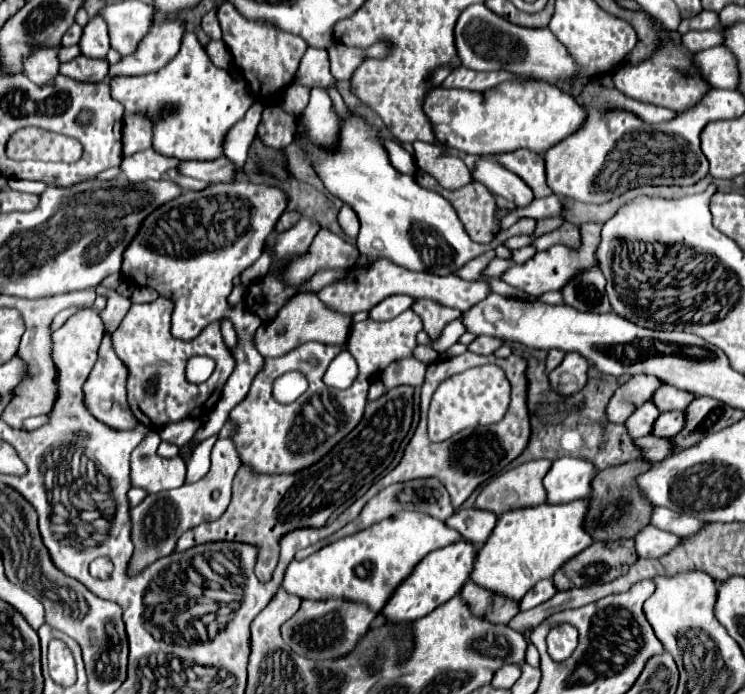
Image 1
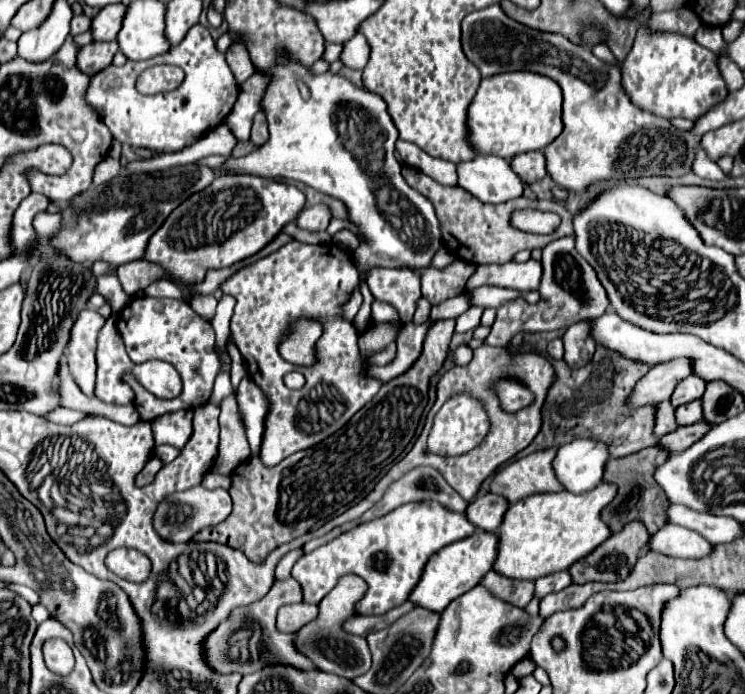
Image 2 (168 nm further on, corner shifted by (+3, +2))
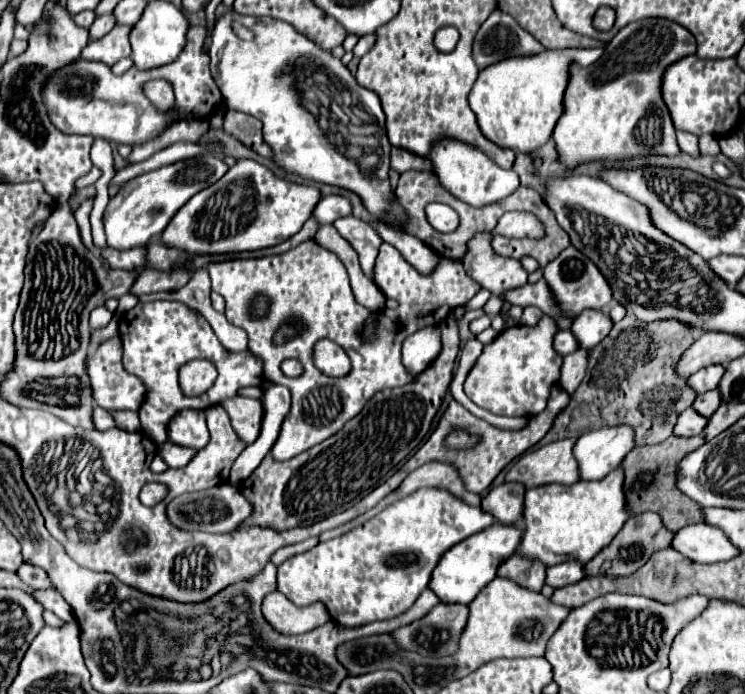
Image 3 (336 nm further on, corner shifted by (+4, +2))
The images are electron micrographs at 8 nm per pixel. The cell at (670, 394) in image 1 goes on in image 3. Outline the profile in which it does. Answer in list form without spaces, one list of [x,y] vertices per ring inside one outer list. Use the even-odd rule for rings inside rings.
[[[710,365],[710,367],[704,367],[700,369],[698,373],[694,373],[690,379],[688,379],[688,385],[692,389],[696,389],[696,393],[706,393],[706,391],[712,391],[718,387],[718,381],[724,373],[724,367],[720,365]]]

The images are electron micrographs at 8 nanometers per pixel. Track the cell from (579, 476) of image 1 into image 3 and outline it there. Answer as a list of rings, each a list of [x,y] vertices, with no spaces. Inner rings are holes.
[[[628,425],[602,427],[598,431],[582,433],[574,445],[574,457],[582,481],[596,481],[606,477],[620,465],[626,453],[634,447],[634,433]]]

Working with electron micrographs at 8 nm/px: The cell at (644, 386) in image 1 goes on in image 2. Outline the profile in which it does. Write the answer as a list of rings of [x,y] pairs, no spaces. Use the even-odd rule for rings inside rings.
[[[677,357],[665,363],[655,365],[633,389],[633,405],[647,405],[647,403],[661,403],[671,399],[673,389],[685,377],[693,373],[693,363],[687,357]]]

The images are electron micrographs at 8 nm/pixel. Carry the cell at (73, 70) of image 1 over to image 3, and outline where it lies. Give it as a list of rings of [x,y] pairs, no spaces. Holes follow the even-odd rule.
[[[116,25],[108,35],[98,41],[90,41],[84,51],[82,59],[100,61],[106,65],[114,65],[122,57],[130,57],[130,43],[128,43],[128,29],[126,25]]]

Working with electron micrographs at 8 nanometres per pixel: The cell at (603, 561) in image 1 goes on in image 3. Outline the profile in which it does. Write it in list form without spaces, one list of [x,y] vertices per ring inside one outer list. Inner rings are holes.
[[[640,513],[640,515],[634,515],[630,517],[624,527],[620,529],[620,533],[610,541],[610,545],[606,545],[594,559],[590,559],[586,565],[584,565],[584,573],[586,577],[596,577],[596,575],[608,575],[612,571],[612,563],[614,563],[614,577],[626,577],[626,575],[632,575],[636,573],[636,569],[640,569],[646,559],[658,551],[658,549],[666,549],[672,541],[674,533],[670,533],[660,517],[656,513]]]

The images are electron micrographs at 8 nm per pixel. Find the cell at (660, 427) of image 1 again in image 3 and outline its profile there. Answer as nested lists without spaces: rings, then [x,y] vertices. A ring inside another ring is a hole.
[[[708,391],[708,393],[702,393],[700,397],[696,397],[696,401],[692,403],[692,407],[696,407],[696,413],[700,413],[702,417],[710,417],[718,407],[720,407],[720,395],[718,391]]]

